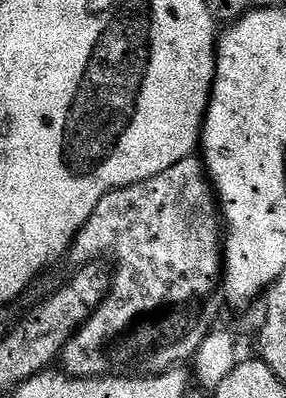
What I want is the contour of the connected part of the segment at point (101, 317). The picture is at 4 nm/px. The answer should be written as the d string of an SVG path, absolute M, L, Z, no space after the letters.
M201 156L185 157L176 167L168 167L168 171L152 175L152 179L106 193L104 199L96 203L92 219L84 223L70 244L68 257L75 261L75 266L81 267L101 262L102 253L114 257L110 293L63 347L61 368L72 377L149 377L189 362L215 328L214 320L224 306L224 225L220 220L218 198Z

